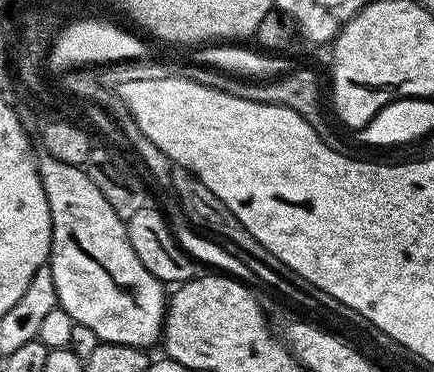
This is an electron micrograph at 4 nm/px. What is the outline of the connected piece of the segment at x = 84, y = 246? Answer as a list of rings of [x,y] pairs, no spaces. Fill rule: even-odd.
[[[45,155],[38,160],[37,170],[47,195],[47,207],[51,207],[53,242],[47,264],[55,279],[59,308],[71,315],[74,325],[95,331],[104,344],[152,350],[152,345],[156,341],[158,344],[163,337],[167,289],[162,281],[151,275],[151,271],[147,271],[147,267],[143,267],[143,263],[139,263],[139,255],[135,255],[127,239],[125,221],[111,211],[111,203],[103,199],[103,191],[91,183],[82,166],[59,163],[59,159]]]

